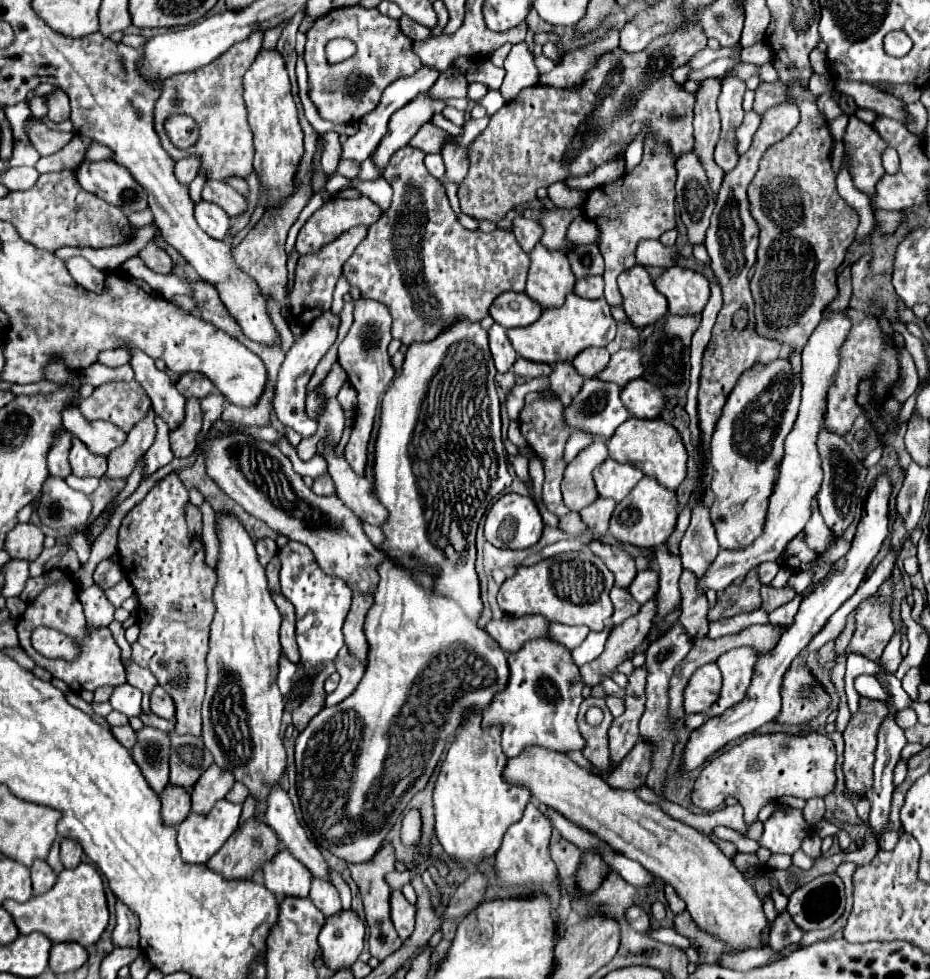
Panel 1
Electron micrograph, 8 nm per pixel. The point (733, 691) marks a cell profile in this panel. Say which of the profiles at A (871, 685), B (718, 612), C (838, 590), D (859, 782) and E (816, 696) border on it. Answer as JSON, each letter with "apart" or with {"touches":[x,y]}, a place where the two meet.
{"A":"apart","B":"apart","C":{"touches":[745,692]},"D":"apart","E":"apart"}

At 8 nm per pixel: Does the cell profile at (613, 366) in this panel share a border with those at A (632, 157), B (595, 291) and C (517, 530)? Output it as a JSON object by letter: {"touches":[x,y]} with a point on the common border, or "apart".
{"A":"apart","B":"apart","C":"apart"}

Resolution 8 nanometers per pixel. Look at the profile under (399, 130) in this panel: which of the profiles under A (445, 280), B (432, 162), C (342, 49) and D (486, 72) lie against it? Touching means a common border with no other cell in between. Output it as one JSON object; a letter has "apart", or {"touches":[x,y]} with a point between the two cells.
{"A":{"touches":[391,157]},"B":"apart","C":"apart","D":"apart"}

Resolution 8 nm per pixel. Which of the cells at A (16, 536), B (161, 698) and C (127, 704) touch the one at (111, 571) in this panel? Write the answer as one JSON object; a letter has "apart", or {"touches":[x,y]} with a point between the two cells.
{"A":"apart","B":"apart","C":"apart"}

